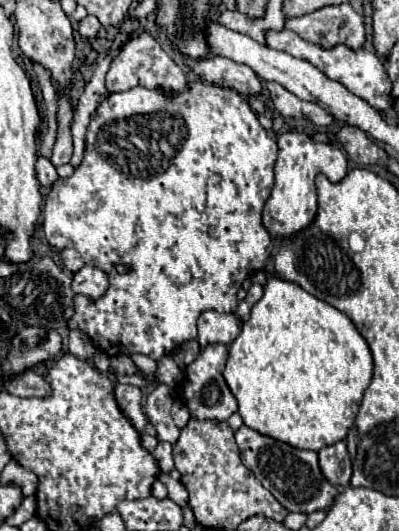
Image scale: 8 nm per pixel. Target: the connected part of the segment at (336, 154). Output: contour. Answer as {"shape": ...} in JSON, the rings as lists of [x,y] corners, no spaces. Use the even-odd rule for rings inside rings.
{"shape":[[[286,132],[278,136],[278,158],[274,164],[274,186],[264,204],[262,224],[274,238],[290,238],[310,226],[316,216],[316,174],[324,174],[330,182],[340,182],[346,176],[348,160],[344,152],[332,144],[312,142],[308,134]]]}

